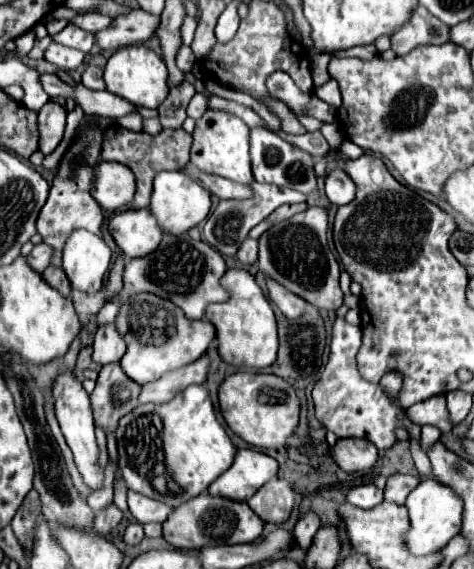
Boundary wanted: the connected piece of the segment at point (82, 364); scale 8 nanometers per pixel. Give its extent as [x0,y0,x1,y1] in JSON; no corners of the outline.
[77,346,99,372]

